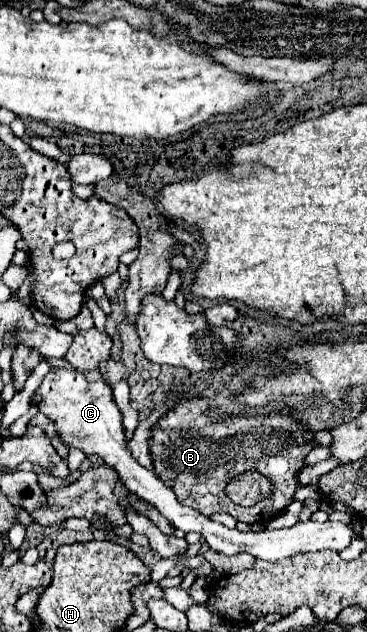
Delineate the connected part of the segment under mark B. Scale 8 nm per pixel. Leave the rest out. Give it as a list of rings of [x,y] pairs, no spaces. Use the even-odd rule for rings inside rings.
[[[203,397],[183,399],[173,411],[169,411],[165,417],[161,417],[159,423],[155,425],[155,429],[151,431],[151,455],[153,455],[153,463],[155,463],[155,473],[161,477],[161,481],[165,481],[165,485],[169,485],[175,491],[181,505],[193,507],[195,511],[199,511],[207,517],[211,517],[213,513],[229,513],[237,521],[243,521],[249,525],[257,523],[257,521],[265,523],[269,517],[275,517],[279,511],[283,511],[293,501],[295,491],[299,489],[297,477],[299,477],[301,469],[305,467],[307,453],[313,447],[315,447],[313,433],[301,431],[299,425],[295,423],[295,419],[289,415],[289,411],[267,415],[267,417],[237,415],[237,417],[227,417],[221,421],[211,421],[207,417]],[[245,471],[257,471],[257,473],[265,475],[273,485],[271,495],[253,507],[239,507],[223,493],[229,479],[233,479],[235,475],[245,473]]]

